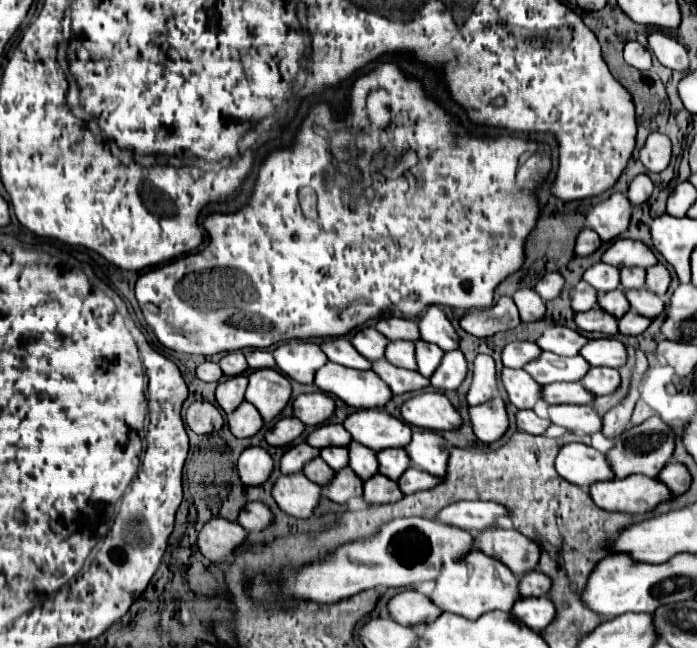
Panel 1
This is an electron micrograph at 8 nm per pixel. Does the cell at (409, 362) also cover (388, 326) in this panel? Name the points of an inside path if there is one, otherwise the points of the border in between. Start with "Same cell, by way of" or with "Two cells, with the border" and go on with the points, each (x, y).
Two cells, with the border (389, 341), (405, 339), (415, 342)

